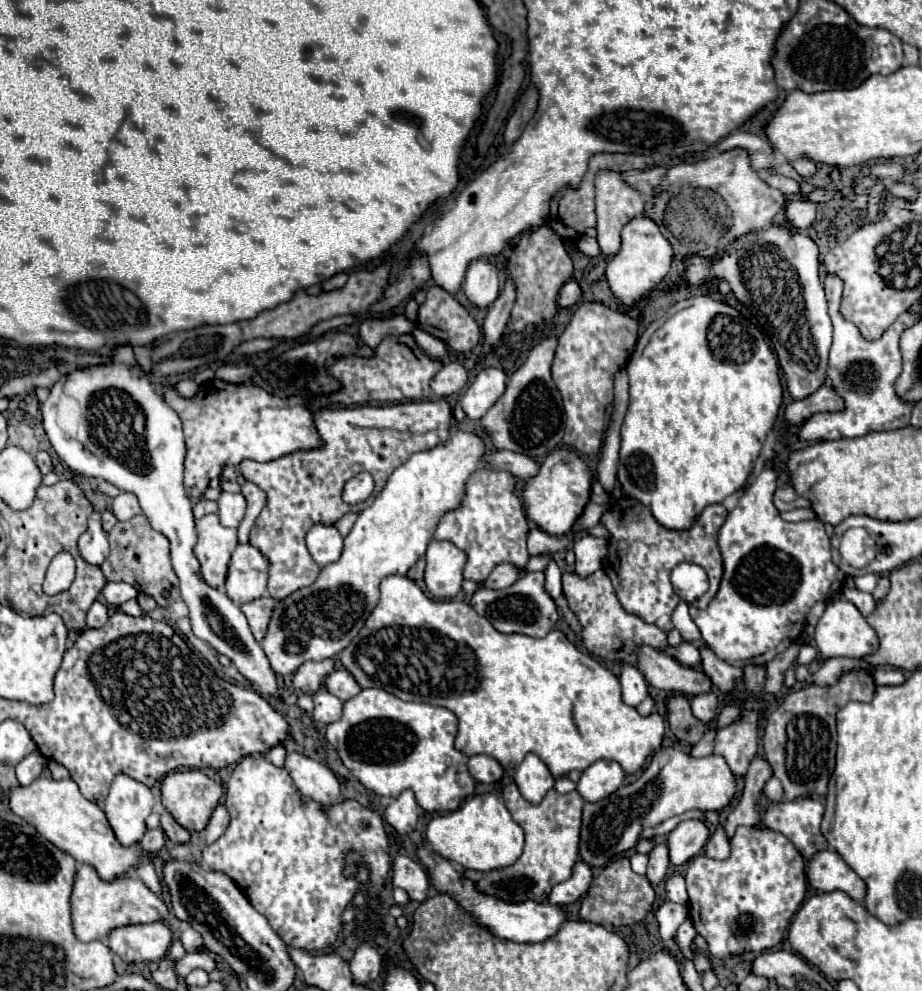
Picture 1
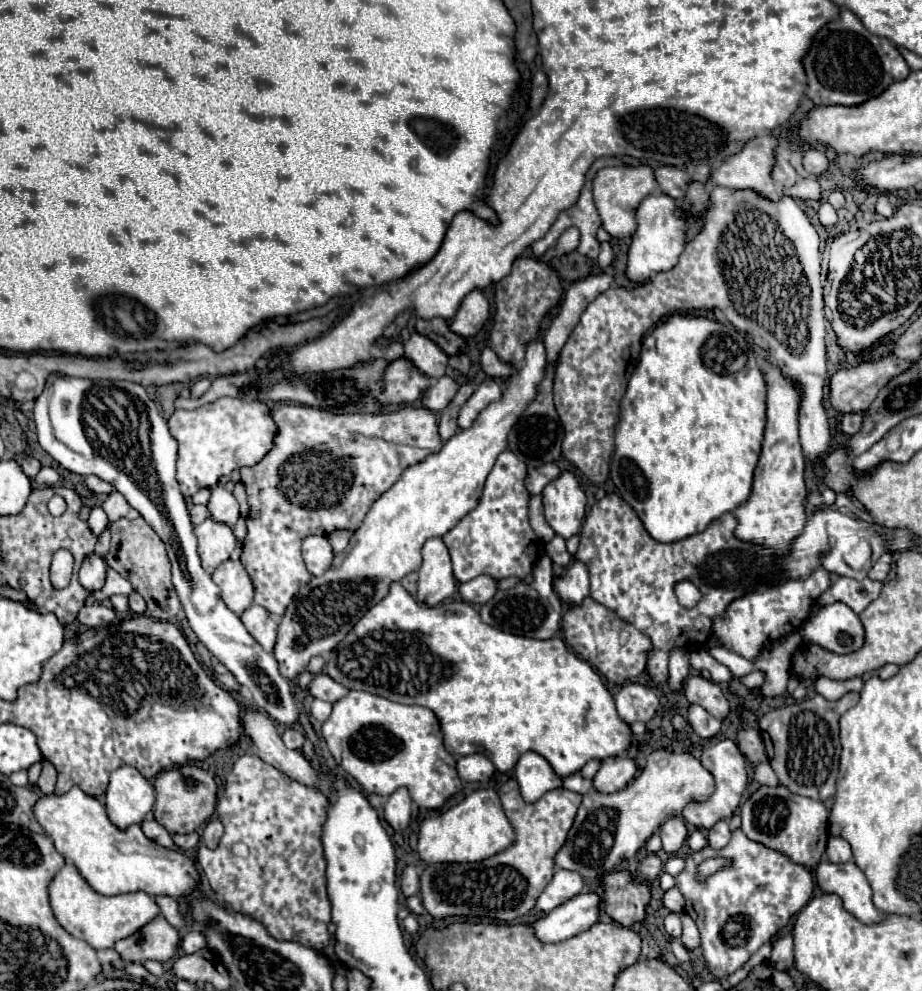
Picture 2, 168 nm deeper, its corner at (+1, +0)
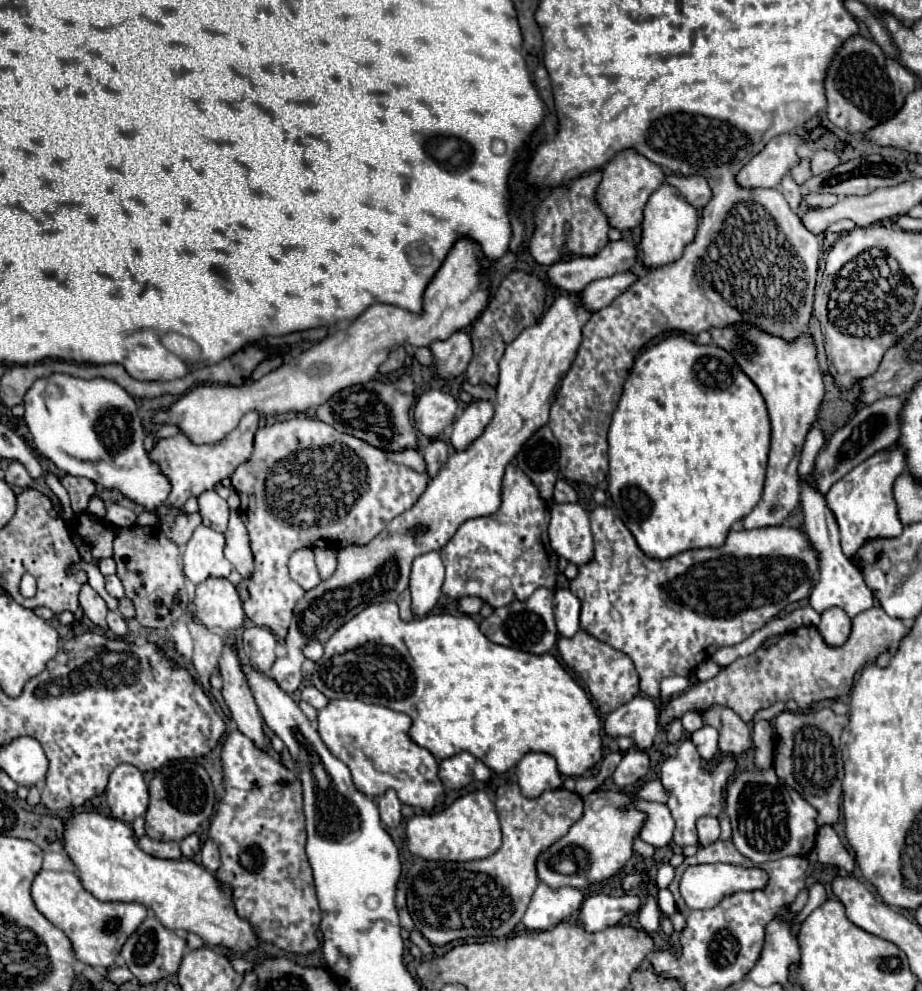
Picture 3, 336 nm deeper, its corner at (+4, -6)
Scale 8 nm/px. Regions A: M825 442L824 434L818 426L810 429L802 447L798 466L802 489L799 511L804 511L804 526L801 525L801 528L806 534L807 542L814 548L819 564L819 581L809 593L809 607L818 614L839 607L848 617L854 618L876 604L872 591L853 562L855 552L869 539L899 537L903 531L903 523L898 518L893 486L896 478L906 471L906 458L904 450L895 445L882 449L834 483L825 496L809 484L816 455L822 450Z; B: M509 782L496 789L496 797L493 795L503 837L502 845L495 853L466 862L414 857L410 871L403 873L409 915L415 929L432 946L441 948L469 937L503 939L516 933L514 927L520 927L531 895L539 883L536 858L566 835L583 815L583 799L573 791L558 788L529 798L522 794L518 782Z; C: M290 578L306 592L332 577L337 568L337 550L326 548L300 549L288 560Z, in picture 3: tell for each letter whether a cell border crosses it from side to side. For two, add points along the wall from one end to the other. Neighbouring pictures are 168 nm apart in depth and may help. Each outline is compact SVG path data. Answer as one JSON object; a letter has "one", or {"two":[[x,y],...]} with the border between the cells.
{"A":{"two":[[825,496],[825,506],[837,525],[840,548],[852,560]]},"B":"one","C":{"two":[[313,550],[315,567],[321,580]]}}

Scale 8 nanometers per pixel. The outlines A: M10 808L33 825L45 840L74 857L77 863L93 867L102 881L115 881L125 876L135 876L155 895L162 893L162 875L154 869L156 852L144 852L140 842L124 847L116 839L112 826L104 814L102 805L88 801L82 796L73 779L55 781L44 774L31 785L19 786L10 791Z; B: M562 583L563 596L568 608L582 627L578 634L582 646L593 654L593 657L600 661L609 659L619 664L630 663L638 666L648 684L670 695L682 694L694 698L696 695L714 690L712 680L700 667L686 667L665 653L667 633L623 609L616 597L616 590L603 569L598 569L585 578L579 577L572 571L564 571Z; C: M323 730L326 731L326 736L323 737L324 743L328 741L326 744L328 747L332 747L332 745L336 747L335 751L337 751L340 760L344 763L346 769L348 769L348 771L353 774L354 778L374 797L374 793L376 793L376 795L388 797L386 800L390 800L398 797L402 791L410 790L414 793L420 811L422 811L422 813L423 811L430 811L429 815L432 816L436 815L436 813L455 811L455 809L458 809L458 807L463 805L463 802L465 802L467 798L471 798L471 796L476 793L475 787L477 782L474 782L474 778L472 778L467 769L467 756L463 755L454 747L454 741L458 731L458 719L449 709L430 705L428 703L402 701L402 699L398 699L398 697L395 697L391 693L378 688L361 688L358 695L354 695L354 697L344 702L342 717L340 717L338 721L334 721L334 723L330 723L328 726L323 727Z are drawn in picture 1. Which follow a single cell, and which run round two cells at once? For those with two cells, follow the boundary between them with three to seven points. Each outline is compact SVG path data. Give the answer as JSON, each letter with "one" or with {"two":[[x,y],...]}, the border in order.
{"A":{"two":[[152,864],[149,861],[140,863],[130,872],[132,874]]},"B":{"two":[[664,651],[652,646],[643,645],[636,652],[637,665]]},"C":"one"}

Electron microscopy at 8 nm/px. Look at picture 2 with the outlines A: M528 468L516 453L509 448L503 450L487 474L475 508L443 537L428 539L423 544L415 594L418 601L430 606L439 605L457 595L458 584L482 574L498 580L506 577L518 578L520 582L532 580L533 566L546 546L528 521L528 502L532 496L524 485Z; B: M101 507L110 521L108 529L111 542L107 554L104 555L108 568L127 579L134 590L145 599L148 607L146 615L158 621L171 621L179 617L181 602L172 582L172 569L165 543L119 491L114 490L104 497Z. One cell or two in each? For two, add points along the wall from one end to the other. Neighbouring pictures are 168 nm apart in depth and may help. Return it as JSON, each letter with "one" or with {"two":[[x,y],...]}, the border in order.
{"A":{"two":[[440,537],[449,553],[452,574],[458,583]]},"B":{"two":[[139,517],[131,519],[121,517],[110,522]]}}

